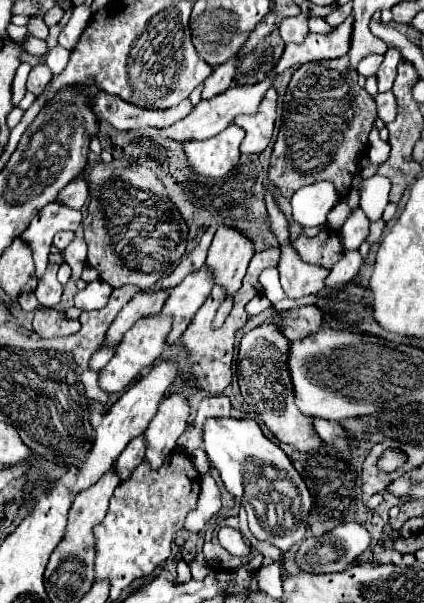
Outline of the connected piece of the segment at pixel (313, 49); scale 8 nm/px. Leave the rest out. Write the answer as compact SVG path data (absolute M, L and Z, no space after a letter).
M352 16L346 18L330 34L308 34L302 44L286 44L286 48L272 72L282 74L286 68L296 66L296 64L340 58L348 52L350 34L352 34Z

